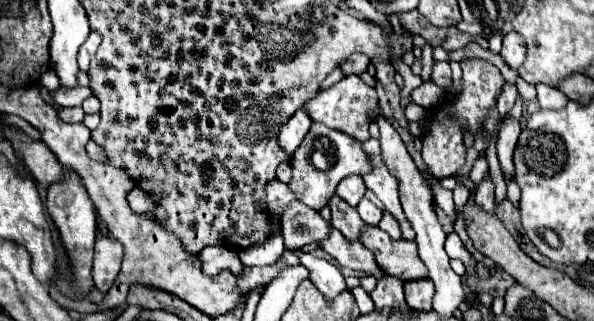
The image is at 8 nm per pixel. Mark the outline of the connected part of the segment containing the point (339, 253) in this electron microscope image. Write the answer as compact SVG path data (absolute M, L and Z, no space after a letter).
M333 229L329 239L321 243L323 251L327 251L329 255L333 255L341 267L347 267L347 269L353 269L353 271L361 271L361 273L367 273L367 275L373 275L377 279L385 277L387 273L383 273L379 267L377 267L377 261L373 257L373 253L363 247L363 243L351 243L343 237L341 231Z

